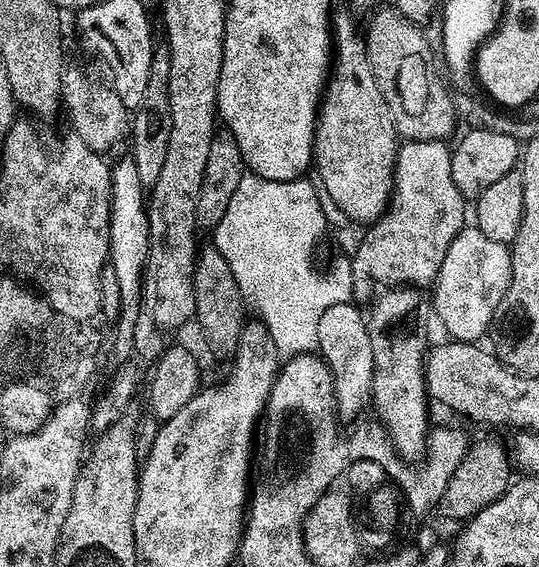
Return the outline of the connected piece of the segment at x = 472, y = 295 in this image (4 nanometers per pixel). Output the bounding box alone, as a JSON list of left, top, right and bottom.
[431,225,513,343]

